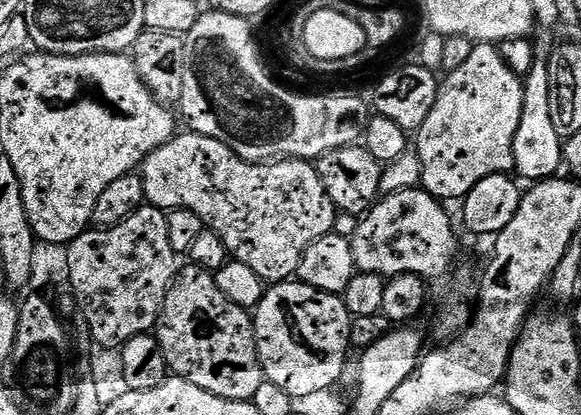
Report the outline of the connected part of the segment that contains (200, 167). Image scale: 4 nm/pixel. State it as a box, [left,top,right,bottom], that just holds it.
[142,134,337,285]

